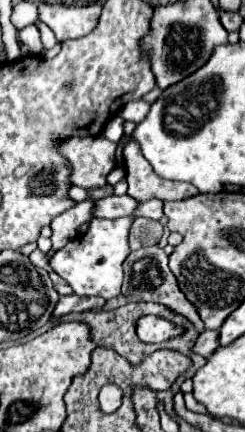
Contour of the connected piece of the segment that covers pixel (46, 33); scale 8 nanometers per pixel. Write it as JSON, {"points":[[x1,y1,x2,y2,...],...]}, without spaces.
{"points":[[37,21,35,25,40,29,42,43,45,49,52,48,56,43,56,37,52,30,41,21]]}

